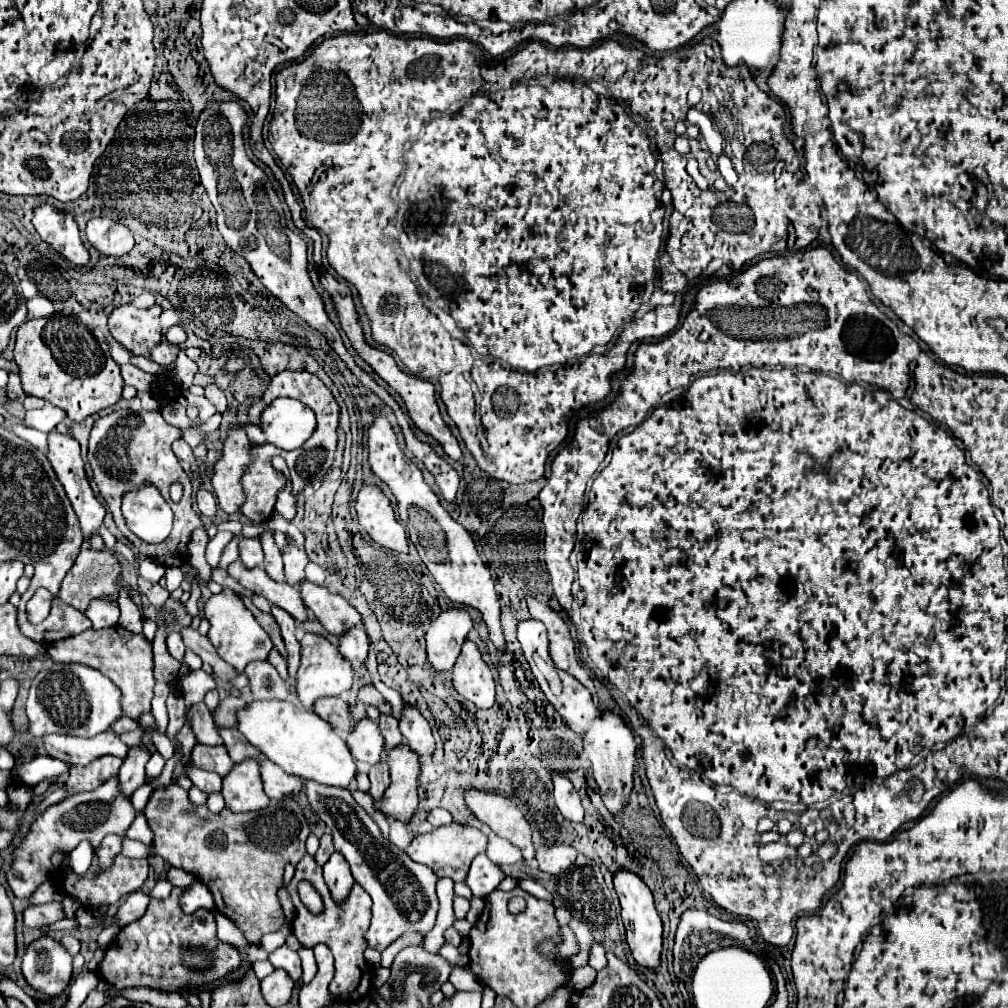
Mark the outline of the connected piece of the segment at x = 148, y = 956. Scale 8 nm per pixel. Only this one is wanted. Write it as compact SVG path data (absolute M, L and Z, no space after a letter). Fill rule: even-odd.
M172 889L172 895L164 901L150 901L146 913L142 919L122 927L122 931L114 937L114 941L110 943L110 947L106 949L104 953L104 959L98 967L98 975L102 981L106 981L108 985L112 985L112 991L110 991L110 997L118 997L118 993L122 989L128 989L128 987L152 987L152 989L160 989L160 991L166 991L166 993L178 993L178 991L192 991L192 989L202 989L218 979L224 979L228 977L230 973L234 973L240 965L242 965L242 955L236 947L232 945L226 945L222 941L218 941L216 937L216 919L214 919L214 913L212 911L196 911L194 915L186 915L184 911L178 911L178 891L182 889ZM188 945L204 945L212 951L214 955L214 967L208 971L208 973L192 973L188 971L184 965L182 965L182 949L188 947Z

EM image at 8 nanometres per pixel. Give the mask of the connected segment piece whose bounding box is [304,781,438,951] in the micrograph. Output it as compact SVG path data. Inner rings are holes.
M306 781L306 795L312 811L330 827L334 837L334 849L344 855L350 865L350 873L354 881L364 887L374 905L370 927L364 935L370 949L384 951L392 941L396 941L402 933L420 931L428 933L436 923L438 899L436 899L436 881L438 875L430 871L430 867L414 863L404 855L402 849L394 847L386 841L372 821L372 817L354 801L348 789L326 787L314 781Z

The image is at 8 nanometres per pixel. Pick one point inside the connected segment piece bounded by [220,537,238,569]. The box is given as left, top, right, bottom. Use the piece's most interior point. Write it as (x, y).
(231, 552)

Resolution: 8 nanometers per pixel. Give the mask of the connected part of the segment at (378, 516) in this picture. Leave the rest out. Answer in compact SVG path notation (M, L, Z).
M364 485L356 499L358 523L366 529L374 543L392 549L408 551L408 539L402 523L396 521L390 499L376 485Z

